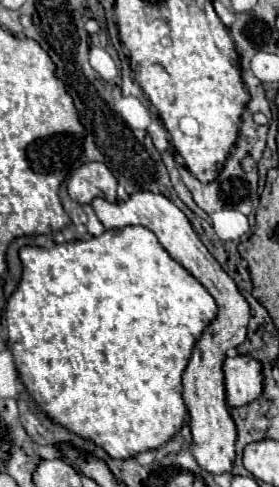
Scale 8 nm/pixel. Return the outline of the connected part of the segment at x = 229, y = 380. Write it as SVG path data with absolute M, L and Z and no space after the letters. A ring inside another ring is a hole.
M231 356L223 364L225 394L231 408L245 406L261 394L261 366L253 358Z

